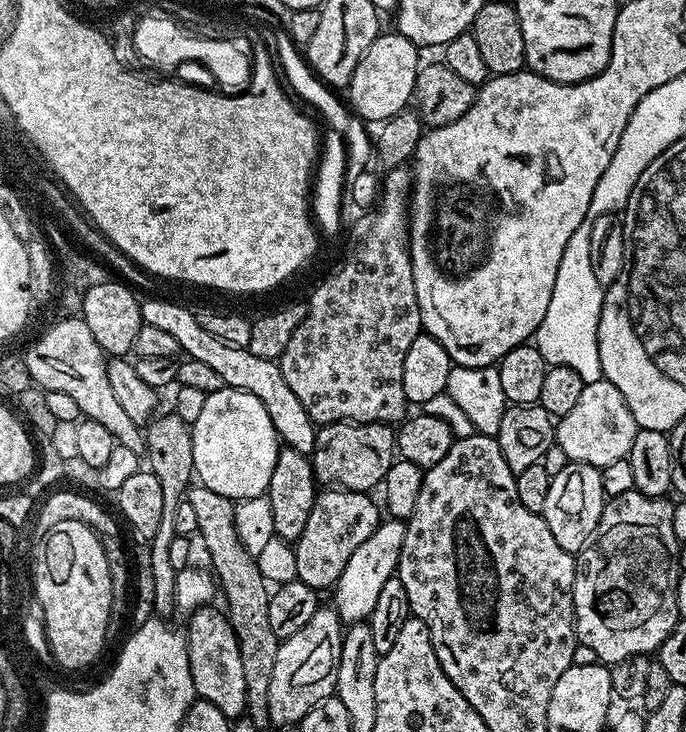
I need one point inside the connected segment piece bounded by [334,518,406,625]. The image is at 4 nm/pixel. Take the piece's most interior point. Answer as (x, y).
(374, 563)

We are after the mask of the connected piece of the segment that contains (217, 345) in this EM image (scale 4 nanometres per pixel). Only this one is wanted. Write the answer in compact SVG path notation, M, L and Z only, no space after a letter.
M140 300L141 321L165 334L171 334L174 342L178 342L180 352L188 355L190 359L205 364L216 376L221 376L223 383L230 388L240 388L243 392L254 394L262 406L266 406L266 414L270 414L270 422L274 422L274 430L283 447L298 450L298 454L311 457L316 445L317 425L312 423L310 414L302 407L302 402L294 395L294 390L286 386L286 378L282 378L282 370L275 360L255 357L246 348L235 348L202 330L198 326L195 311L190 307L183 308L172 300Z

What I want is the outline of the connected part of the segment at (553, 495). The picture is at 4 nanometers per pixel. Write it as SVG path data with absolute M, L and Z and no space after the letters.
M570 462L557 476L552 477L550 490L546 490L546 506L542 515L546 526L550 526L550 534L554 534L554 539L558 541L558 546L576 554L595 537L605 503L600 469L589 464Z

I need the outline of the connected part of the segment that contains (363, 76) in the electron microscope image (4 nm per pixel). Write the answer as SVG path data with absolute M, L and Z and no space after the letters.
M395 30L381 31L370 42L370 50L362 54L346 89L346 100L351 111L365 122L383 122L394 114L405 111L413 103L415 78L422 65L421 49L410 38Z

